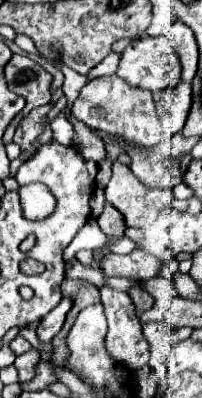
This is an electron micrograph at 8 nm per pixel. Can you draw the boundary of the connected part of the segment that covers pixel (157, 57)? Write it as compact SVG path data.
M140 37L134 39L120 57L120 65L116 71L128 85L148 89L148 91L162 91L168 87L176 87L180 81L180 61L176 51L172 51L168 39L164 37Z

